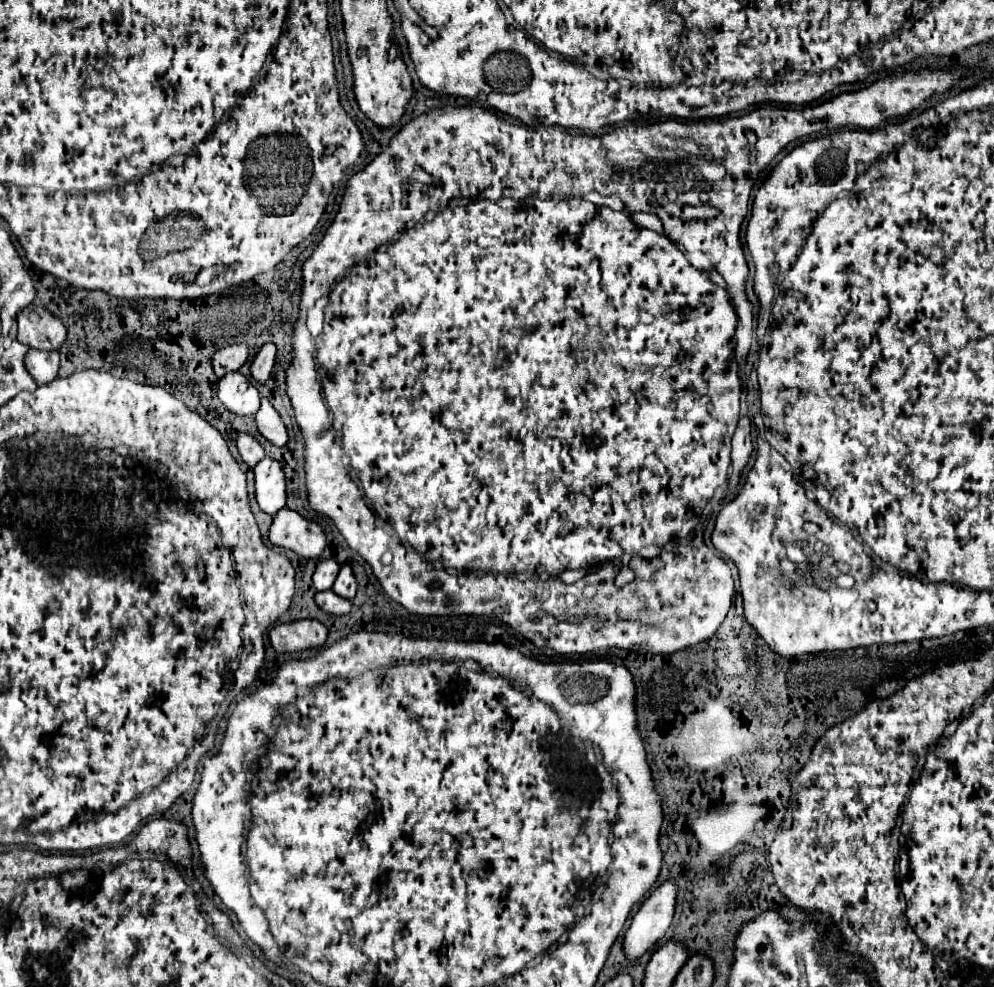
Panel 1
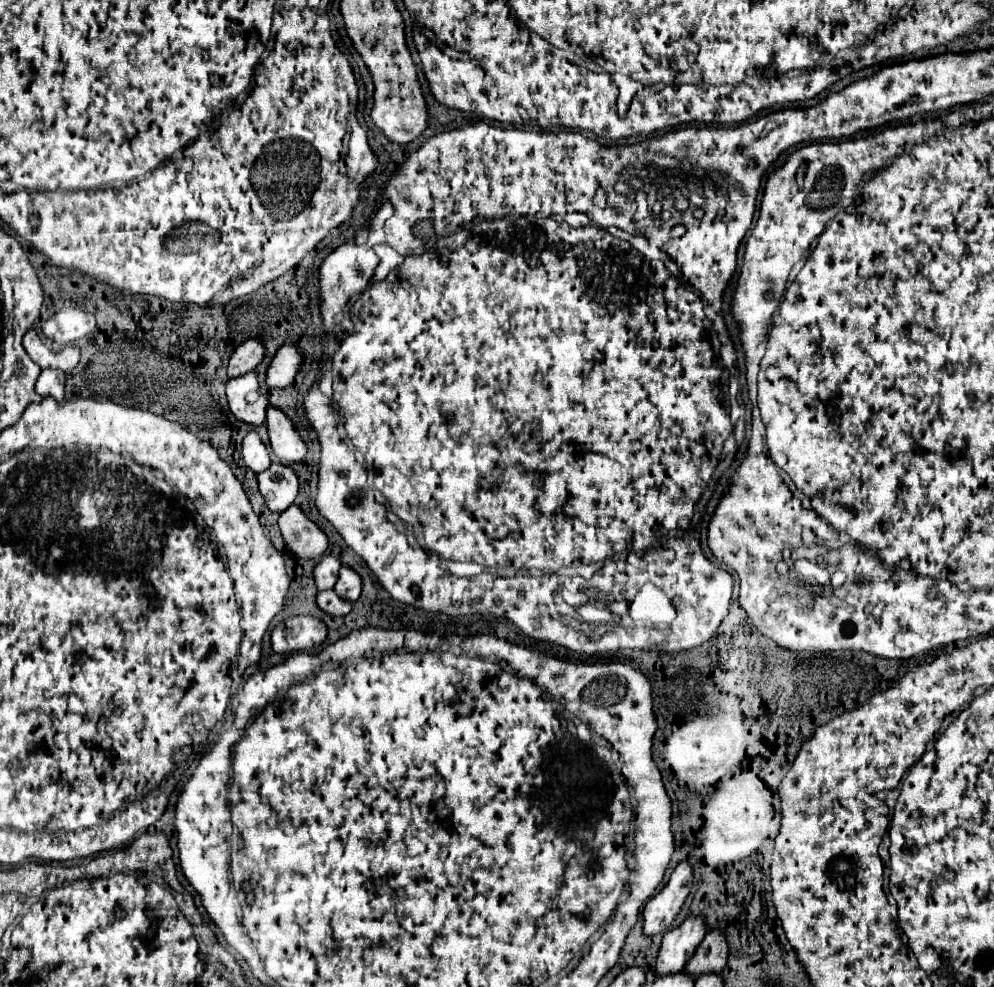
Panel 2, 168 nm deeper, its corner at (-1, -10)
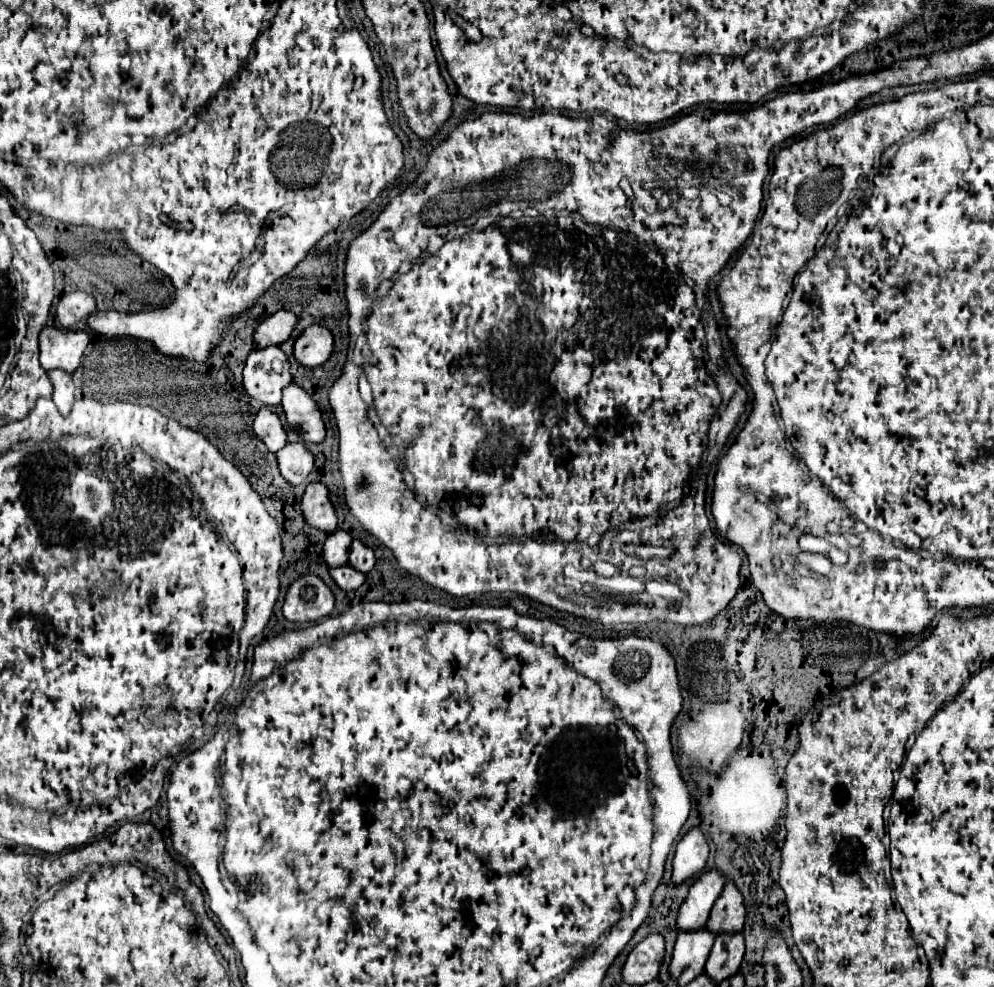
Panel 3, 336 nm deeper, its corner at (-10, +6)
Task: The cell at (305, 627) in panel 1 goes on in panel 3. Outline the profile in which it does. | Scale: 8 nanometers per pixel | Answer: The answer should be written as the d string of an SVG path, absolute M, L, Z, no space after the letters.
M302 574L288 590L284 600L284 618L294 624L318 622L334 610L334 594L314 574Z

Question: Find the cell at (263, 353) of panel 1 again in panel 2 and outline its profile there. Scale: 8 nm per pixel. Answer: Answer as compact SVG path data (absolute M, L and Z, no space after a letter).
M285 344L277 350L269 370L267 370L267 386L269 388L285 388L289 386L297 372L301 370L305 356L295 344Z

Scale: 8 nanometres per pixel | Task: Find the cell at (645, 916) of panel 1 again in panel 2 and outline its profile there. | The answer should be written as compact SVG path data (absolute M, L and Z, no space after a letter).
M683 860L675 866L669 882L645 904L645 910L643 910L645 936L653 936L669 930L685 898L689 896L691 884L693 884L693 868L689 862Z

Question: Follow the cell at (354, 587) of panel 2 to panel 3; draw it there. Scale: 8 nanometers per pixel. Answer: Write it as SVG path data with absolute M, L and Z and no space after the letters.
M354 540L352 542L352 550L350 550L350 562L348 562L354 570L362 572L362 574L368 574L374 564L376 564L376 558L374 558L374 552L364 546L360 540Z

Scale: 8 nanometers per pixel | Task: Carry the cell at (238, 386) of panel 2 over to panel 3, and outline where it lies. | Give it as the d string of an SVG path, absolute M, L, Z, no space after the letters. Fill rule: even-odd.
M278 346L250 352L244 364L244 388L248 396L266 406L278 406L282 388L290 384L288 366L286 354ZM272 364L284 364L284 370L276 372Z

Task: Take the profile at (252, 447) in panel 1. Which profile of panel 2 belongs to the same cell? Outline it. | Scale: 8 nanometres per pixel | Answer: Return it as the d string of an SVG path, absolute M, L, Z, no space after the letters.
M249 432L243 438L243 458L245 458L245 464L257 474L263 472L271 464L267 446L263 444L263 440L259 438L257 432Z

